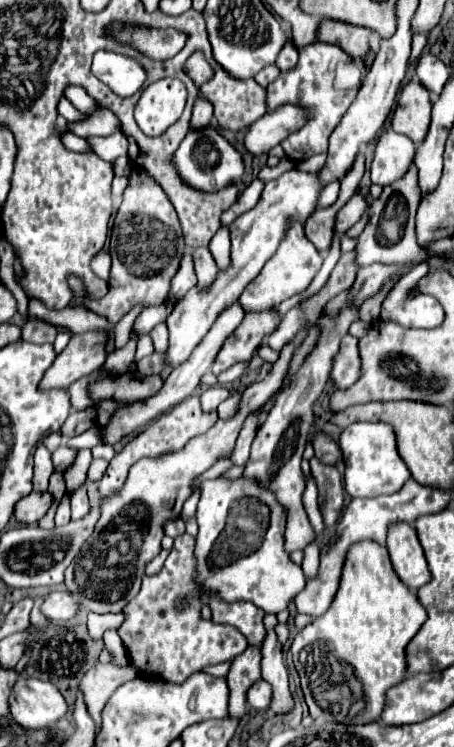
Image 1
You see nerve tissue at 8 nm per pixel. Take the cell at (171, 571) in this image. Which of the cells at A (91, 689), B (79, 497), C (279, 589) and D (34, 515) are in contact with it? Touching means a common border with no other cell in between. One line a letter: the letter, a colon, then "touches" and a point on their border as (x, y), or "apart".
A: touches (134, 669)
B: apart
C: touches (196, 567)
D: apart

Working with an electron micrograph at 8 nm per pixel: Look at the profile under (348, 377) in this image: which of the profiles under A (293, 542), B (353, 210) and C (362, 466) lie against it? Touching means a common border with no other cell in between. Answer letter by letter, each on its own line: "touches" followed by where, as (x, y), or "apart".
A: touches (335, 356)
B: apart
C: apart

